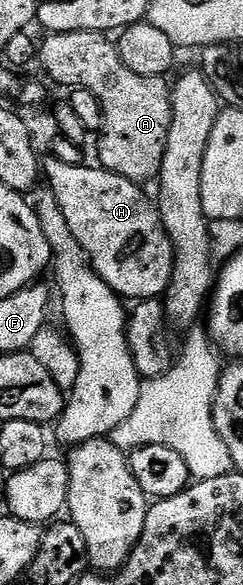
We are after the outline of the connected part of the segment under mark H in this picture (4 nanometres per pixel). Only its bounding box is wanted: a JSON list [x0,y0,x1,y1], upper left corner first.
[41,155,175,303]

